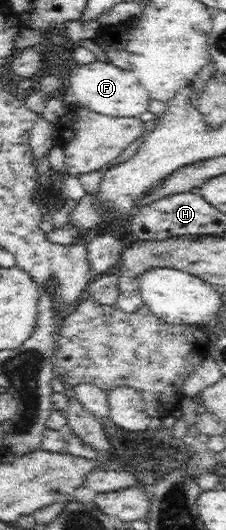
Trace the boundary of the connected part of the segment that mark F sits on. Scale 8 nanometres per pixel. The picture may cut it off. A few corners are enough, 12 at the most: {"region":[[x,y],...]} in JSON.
{"region":[[109,61],[77,64],[79,106],[114,117],[149,110],[148,90]]}

